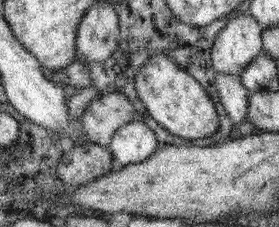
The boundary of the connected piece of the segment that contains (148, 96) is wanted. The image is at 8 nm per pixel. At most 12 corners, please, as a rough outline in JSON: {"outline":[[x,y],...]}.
{"outline":[[165,53],[135,72],[149,115],[203,139],[219,117],[207,90]]}

